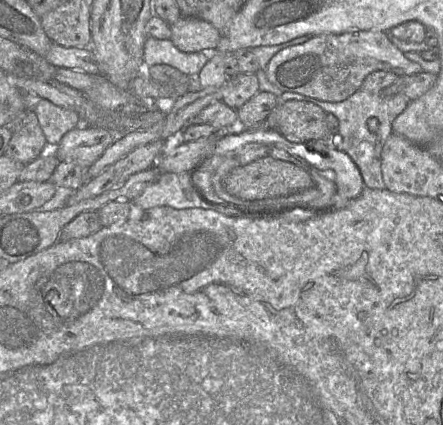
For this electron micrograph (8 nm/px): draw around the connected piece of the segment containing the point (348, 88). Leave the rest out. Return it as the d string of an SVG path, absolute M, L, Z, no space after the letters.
M359 30L339 34L312 36L303 44L276 53L265 68L268 80L283 92L327 102L340 102L360 89L364 78L377 70L391 71L397 76L422 72L421 66L404 57L389 39L388 33Z

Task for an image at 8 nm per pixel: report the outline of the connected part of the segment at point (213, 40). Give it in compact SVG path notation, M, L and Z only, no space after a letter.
M181 16L169 25L171 42L183 52L211 52L221 39L221 33L212 24L197 17Z

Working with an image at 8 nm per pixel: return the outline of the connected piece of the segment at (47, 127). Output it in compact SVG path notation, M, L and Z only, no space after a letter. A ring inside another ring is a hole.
M36 98L34 109L48 148L57 147L63 136L80 125L78 114L45 98Z

